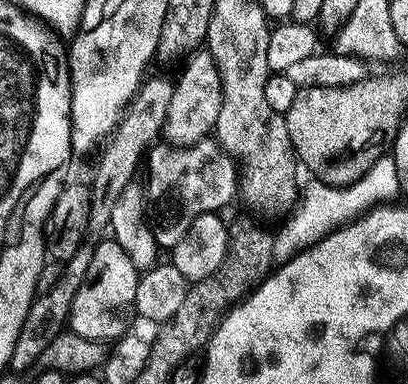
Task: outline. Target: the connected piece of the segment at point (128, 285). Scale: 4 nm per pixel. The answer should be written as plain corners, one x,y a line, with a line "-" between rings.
106,240
106,242
94,245
92,249
91,264
88,265
83,282
79,285
79,290
74,296
67,326
72,333
83,336
87,340
108,343
126,333
130,329
129,321
134,321
133,305
136,300
139,271
135,264
131,264
131,256
127,256
127,252
123,252
123,248
119,248
119,244
115,241

